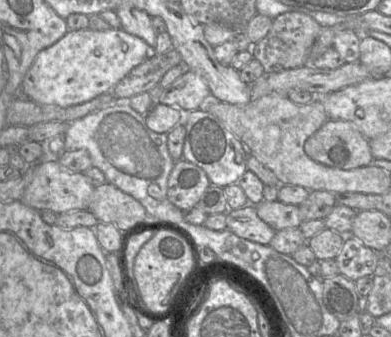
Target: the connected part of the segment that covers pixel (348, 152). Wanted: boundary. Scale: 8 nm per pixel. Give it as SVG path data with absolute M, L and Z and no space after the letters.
M328 119L304 144L305 153L323 165L351 170L372 163L369 140L349 121Z

